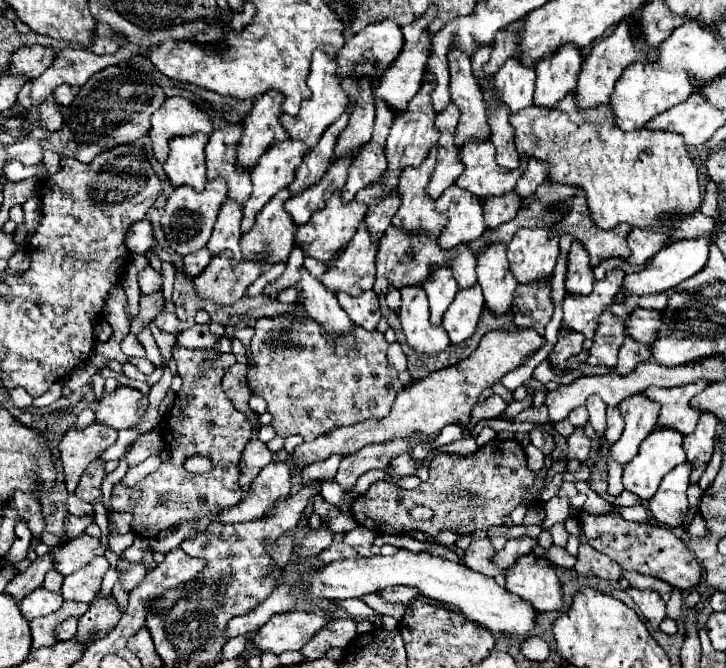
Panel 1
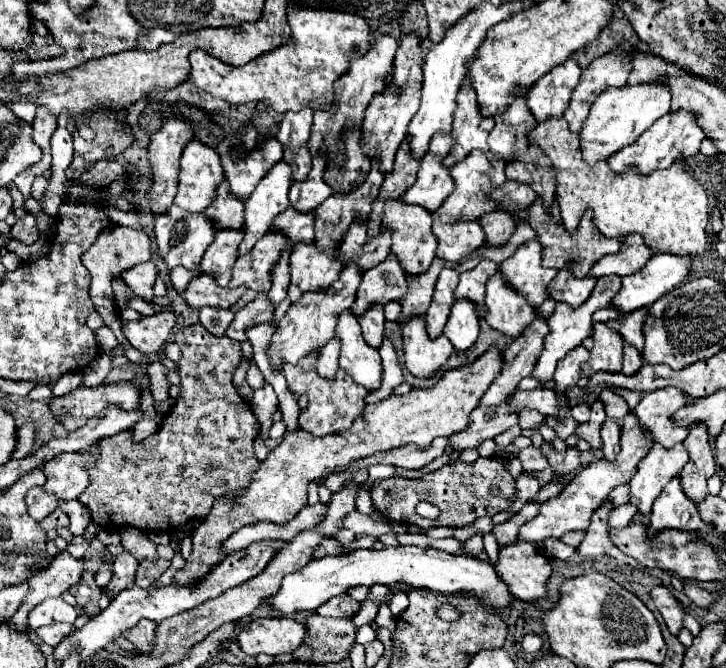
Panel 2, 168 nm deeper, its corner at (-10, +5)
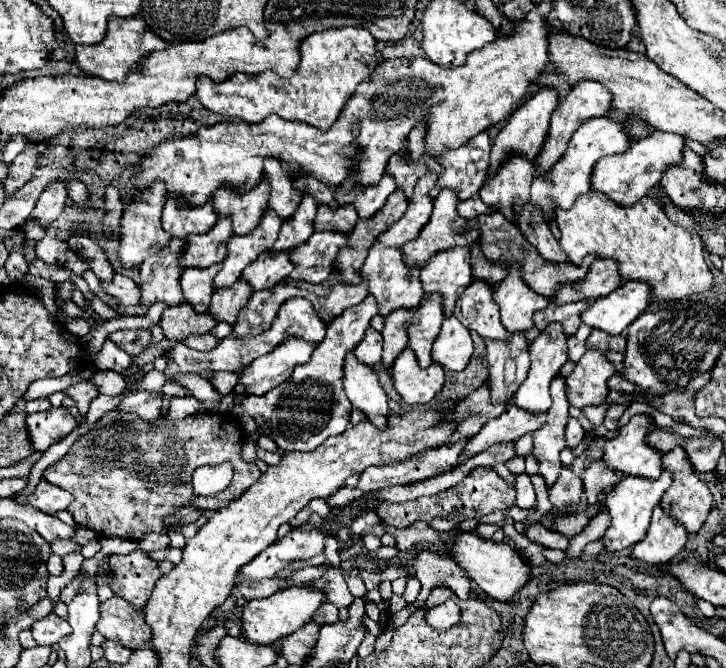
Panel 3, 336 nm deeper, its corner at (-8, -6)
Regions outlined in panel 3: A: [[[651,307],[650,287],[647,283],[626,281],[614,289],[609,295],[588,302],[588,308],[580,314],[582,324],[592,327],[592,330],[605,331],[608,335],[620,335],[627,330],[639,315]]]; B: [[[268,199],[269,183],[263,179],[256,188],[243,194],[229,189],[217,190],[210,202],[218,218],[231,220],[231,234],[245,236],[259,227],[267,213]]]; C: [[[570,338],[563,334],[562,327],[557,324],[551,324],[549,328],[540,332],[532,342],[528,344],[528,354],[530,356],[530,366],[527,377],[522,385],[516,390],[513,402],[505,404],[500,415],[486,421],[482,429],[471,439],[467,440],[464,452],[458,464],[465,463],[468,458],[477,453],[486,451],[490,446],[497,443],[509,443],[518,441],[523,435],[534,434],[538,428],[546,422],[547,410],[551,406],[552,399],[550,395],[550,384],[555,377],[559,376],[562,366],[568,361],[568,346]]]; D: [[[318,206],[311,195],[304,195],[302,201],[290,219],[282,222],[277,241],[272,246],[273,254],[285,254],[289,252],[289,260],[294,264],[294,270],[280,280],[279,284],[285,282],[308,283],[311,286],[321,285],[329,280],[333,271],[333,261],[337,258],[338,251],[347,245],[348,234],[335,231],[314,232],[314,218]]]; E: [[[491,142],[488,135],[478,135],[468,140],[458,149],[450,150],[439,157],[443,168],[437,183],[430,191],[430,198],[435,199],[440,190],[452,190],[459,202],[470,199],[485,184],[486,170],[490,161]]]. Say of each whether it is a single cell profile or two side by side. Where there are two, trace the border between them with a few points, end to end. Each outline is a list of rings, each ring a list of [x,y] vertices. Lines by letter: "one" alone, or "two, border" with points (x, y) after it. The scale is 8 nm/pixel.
A: one
B: one
C: two, border (512, 403), (515, 403), (529, 413), (546, 412)
D: two, border (315, 232), (301, 245), (288, 251)
E: one

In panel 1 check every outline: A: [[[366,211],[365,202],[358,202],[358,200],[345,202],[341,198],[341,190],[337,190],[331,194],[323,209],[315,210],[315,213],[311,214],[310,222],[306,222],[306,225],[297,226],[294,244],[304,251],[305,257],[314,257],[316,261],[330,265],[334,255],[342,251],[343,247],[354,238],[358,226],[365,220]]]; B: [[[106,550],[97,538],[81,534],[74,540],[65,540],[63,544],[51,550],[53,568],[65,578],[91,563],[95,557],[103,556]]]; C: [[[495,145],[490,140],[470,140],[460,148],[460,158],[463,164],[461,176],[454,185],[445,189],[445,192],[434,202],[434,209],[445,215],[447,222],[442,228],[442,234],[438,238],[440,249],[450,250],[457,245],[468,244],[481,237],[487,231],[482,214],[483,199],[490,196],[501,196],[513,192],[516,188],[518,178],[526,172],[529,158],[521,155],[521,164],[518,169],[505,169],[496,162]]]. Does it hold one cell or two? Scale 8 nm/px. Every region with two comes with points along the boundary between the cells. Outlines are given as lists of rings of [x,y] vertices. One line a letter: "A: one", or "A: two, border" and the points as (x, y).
A: one
B: one
C: two, border (455, 184), (458, 184), (482, 200)

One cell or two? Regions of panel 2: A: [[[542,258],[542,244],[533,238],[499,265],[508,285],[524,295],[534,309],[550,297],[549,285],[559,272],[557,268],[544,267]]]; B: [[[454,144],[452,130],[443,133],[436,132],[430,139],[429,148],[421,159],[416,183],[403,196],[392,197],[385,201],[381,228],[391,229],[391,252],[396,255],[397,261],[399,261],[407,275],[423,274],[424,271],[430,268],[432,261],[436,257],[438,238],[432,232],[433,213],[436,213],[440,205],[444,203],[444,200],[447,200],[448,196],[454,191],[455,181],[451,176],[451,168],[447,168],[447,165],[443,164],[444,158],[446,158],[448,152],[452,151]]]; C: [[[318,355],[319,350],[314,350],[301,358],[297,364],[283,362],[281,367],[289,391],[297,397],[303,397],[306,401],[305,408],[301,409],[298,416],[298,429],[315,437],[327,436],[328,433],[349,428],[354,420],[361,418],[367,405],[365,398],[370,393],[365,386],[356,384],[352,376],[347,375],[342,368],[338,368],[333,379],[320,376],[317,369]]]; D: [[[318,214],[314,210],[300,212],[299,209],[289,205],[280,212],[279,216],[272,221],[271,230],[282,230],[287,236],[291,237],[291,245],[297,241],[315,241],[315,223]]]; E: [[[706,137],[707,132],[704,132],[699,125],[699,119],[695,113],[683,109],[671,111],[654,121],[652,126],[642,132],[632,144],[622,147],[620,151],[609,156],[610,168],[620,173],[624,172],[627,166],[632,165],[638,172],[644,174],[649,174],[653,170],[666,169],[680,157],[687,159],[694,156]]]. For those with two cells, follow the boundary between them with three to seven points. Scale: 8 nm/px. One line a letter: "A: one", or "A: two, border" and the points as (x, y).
A: one
B: two, border (403, 196), (405, 200), (418, 203), (432, 213)
C: one
D: one
E: one

